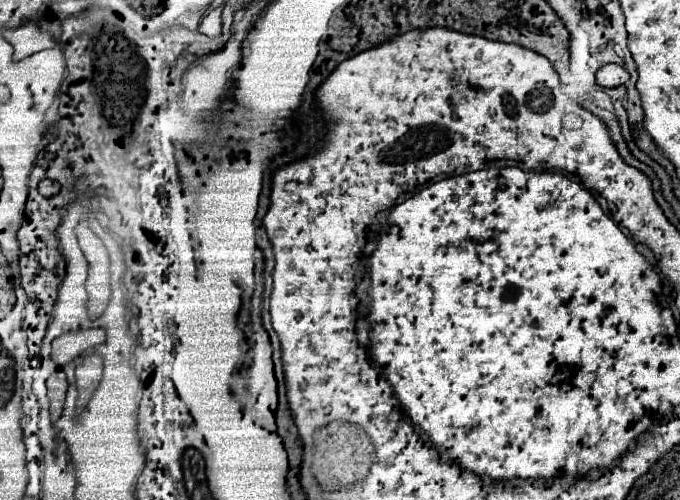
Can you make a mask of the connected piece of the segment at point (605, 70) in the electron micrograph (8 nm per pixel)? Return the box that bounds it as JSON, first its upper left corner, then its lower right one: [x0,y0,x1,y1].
[596,65,628,89]

